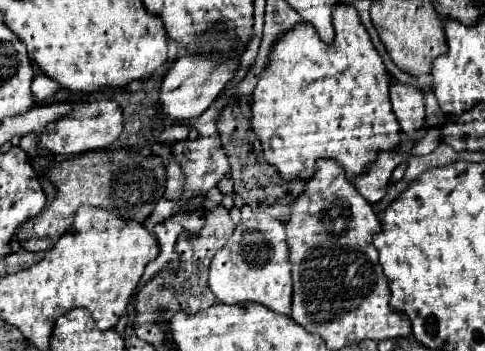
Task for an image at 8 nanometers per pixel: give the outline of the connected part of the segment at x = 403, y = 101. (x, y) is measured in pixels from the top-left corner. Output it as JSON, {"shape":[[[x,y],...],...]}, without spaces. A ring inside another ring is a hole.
{"shape":[[[394,81],[390,85],[390,99],[392,99],[392,109],[398,117],[398,123],[404,133],[414,135],[420,129],[426,129],[422,91]]]}

